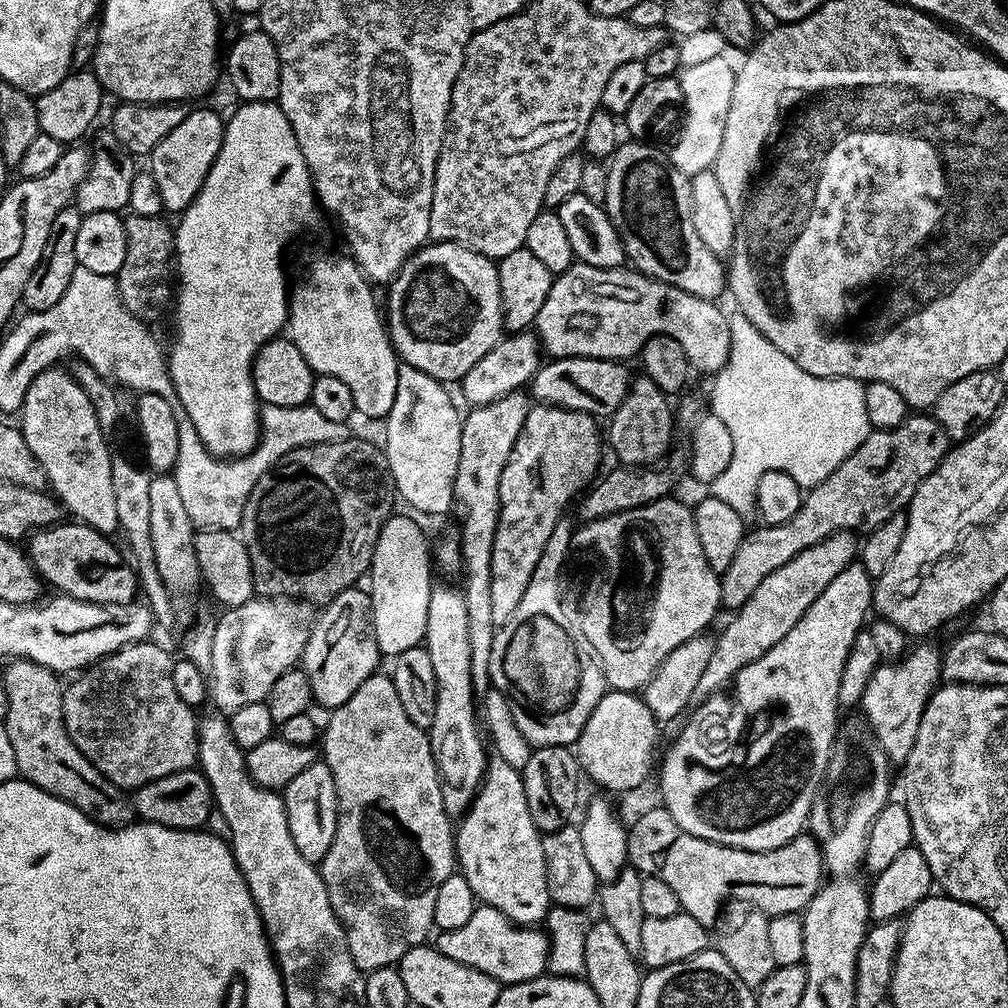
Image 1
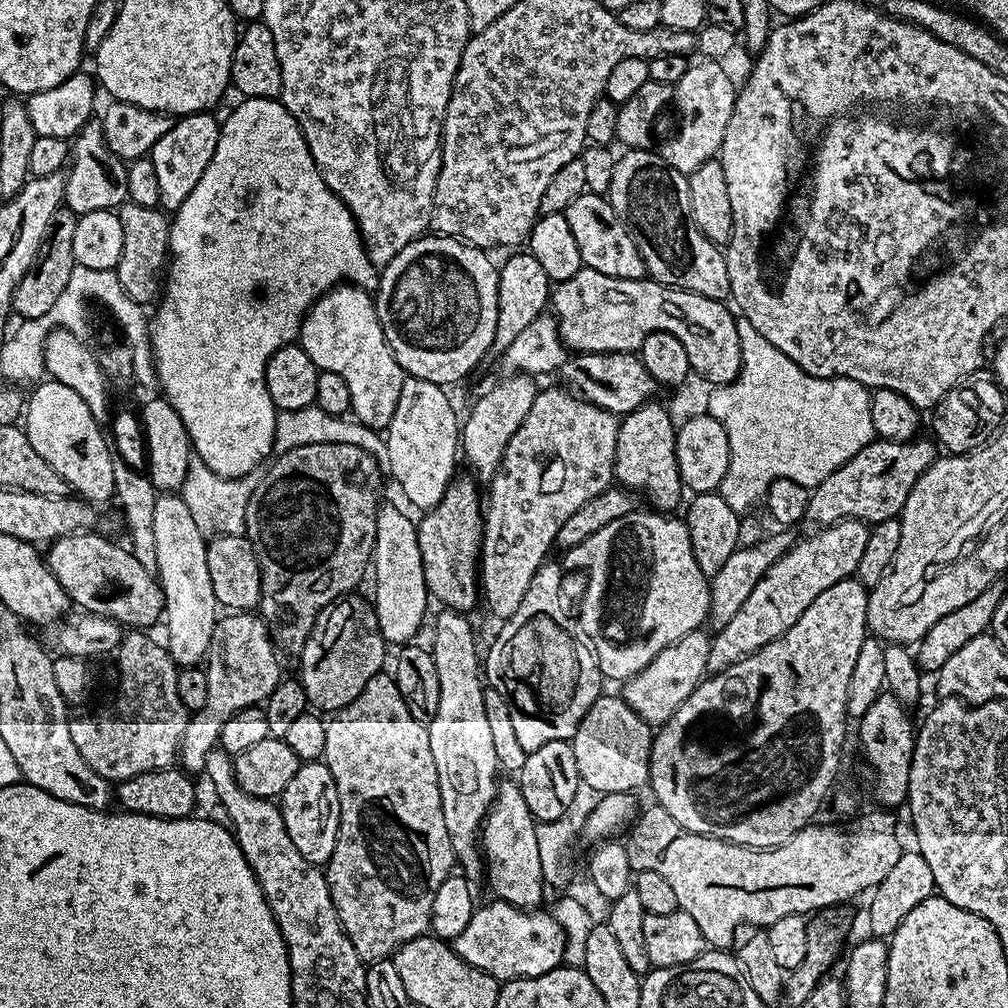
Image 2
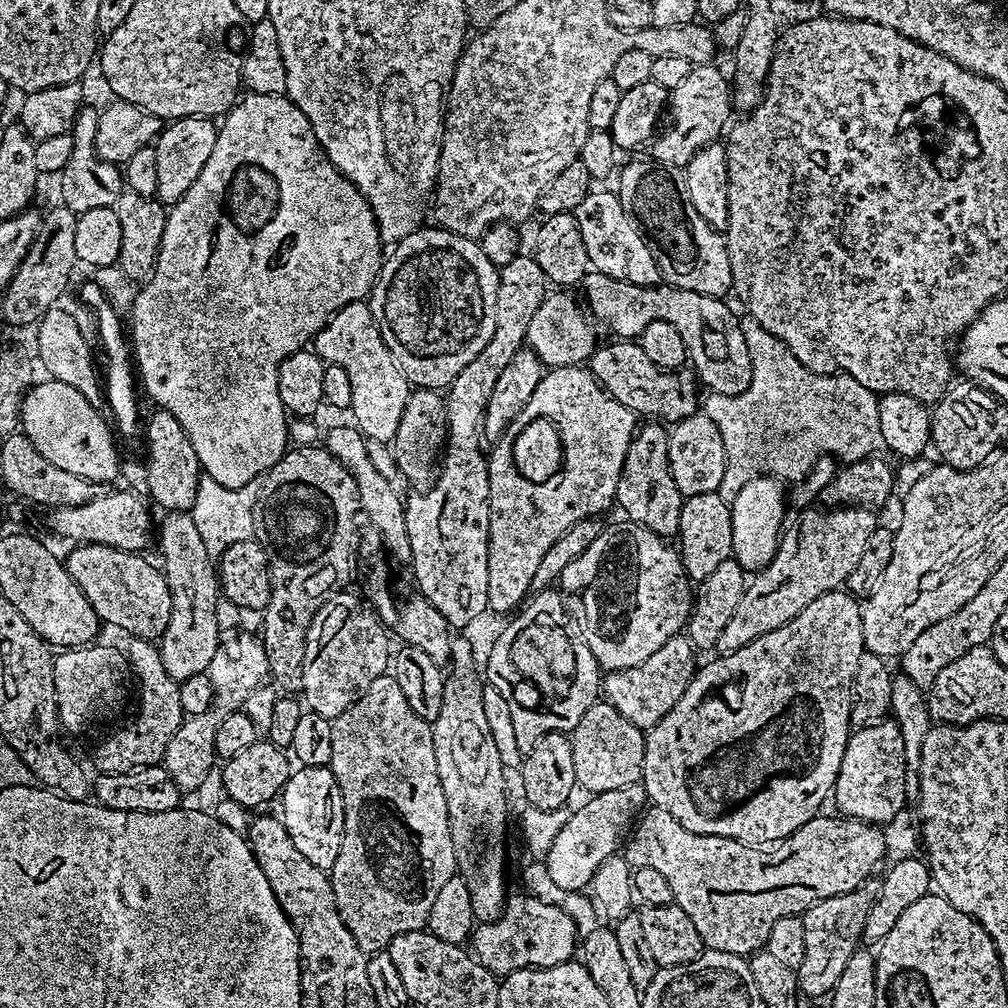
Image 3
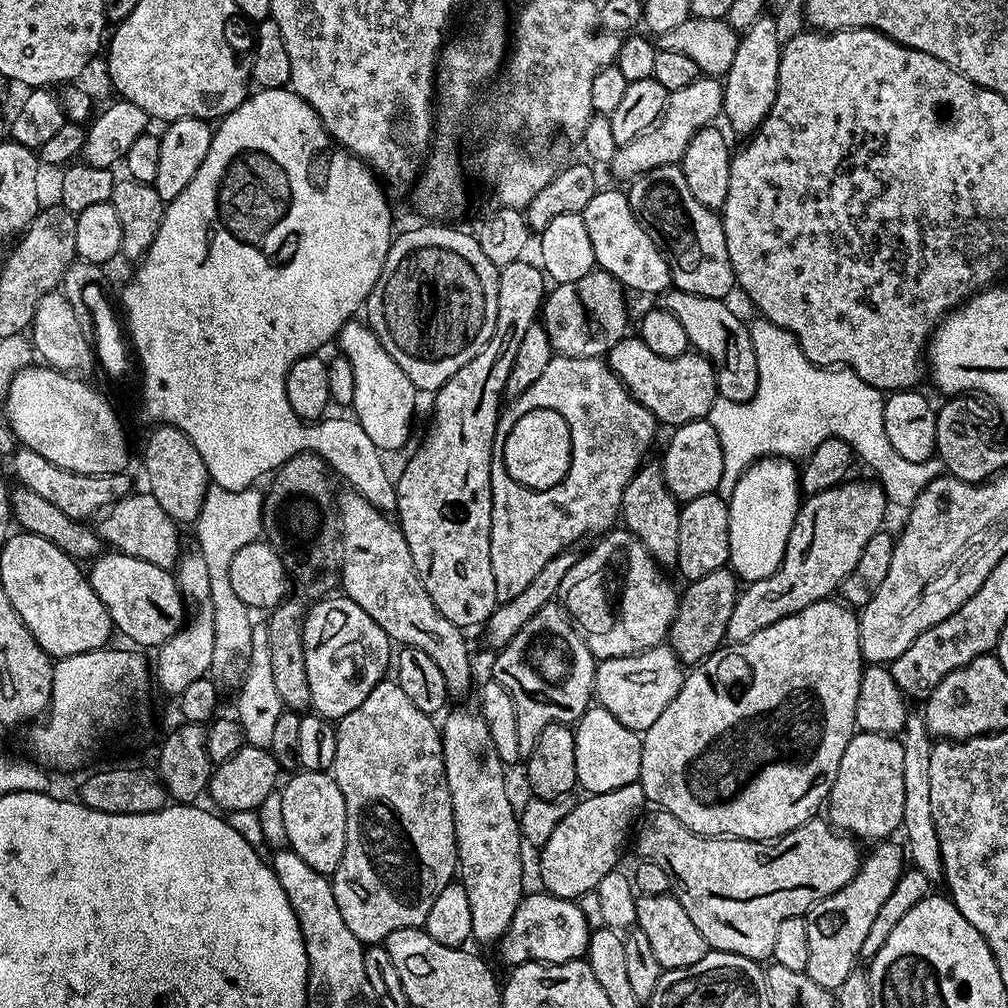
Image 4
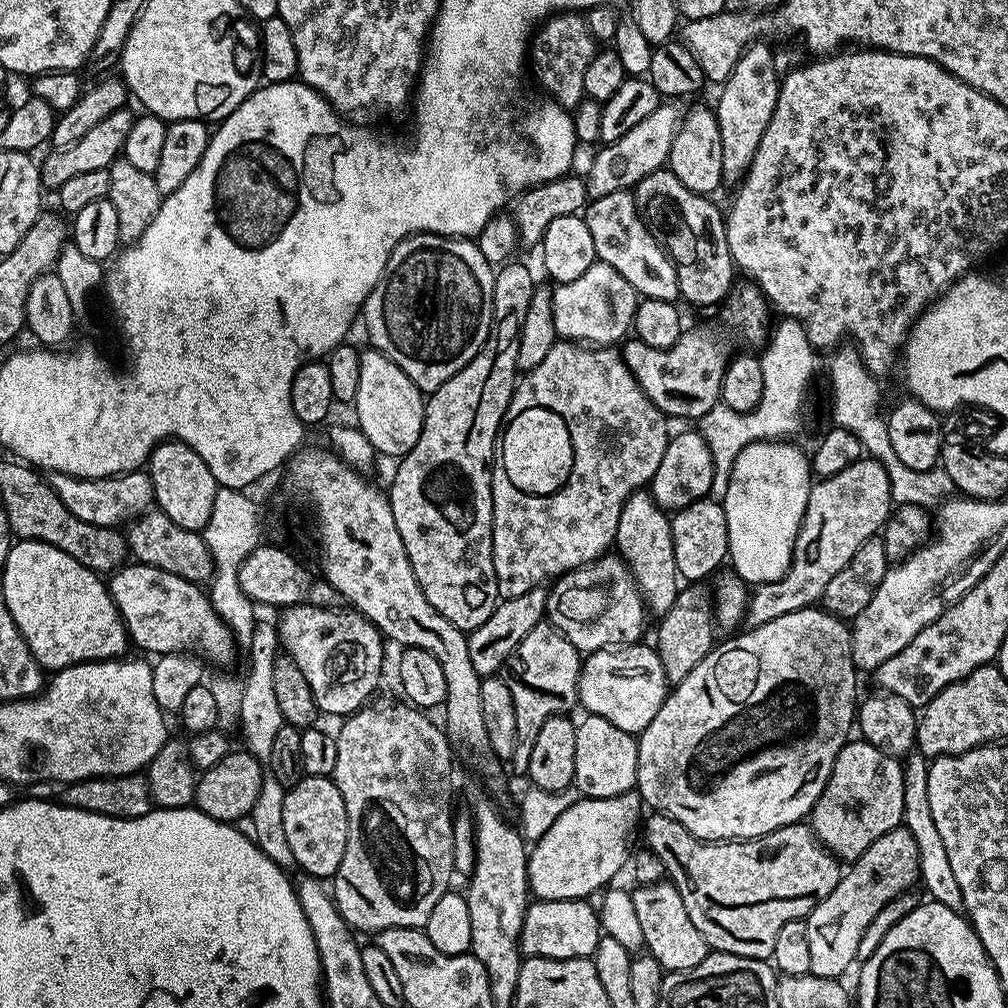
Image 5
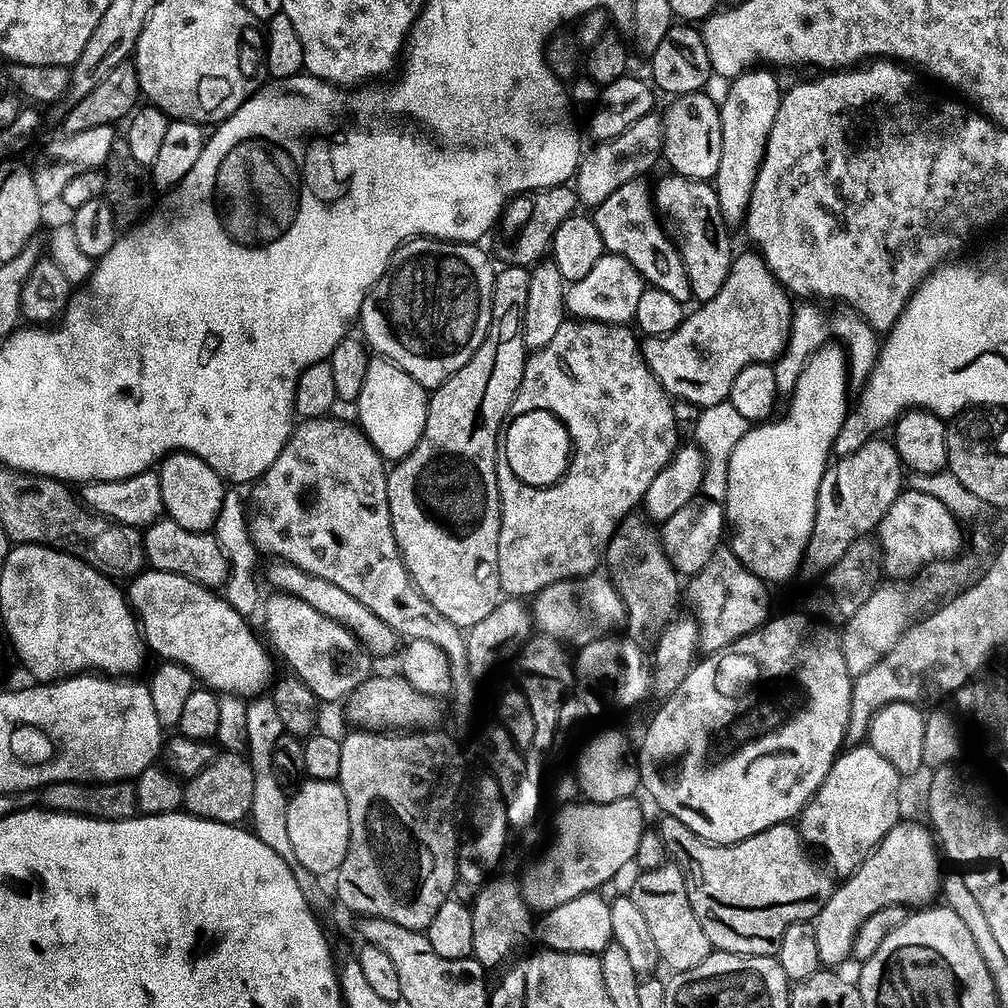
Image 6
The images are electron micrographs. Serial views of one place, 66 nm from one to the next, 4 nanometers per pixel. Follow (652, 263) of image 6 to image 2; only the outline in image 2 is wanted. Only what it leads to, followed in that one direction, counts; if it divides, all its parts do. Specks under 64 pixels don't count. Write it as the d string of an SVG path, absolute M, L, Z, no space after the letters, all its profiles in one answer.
M586 190L578 198L574 198L574 202L570 202L570 206L563 213L566 222L570 222L570 230L574 233L574 239L578 241L578 250L582 254L582 262L585 268L598 270L598 274L610 274L610 278L645 279L644 260L640 256L629 225L625 224L623 216L614 210L614 206L610 206L607 195Z

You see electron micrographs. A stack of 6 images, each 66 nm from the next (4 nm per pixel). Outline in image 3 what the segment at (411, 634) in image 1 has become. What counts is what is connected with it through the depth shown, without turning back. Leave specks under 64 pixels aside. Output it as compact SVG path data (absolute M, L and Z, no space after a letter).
M349 426L349 428L332 428L327 429L326 447L330 454L334 454L334 458L338 458L338 462L342 462L342 466L346 466L346 470L350 470L350 474L356 479L356 485L360 491L360 506L363 515L368 515L371 527L380 535L383 547L396 560L411 561L412 554L410 552L410 534L406 534L406 514L404 513L405 501L400 500L400 496L395 492L393 481L382 478L382 474L378 474L378 469L374 466L374 462L370 462L370 454L366 454L366 437L359 428Z

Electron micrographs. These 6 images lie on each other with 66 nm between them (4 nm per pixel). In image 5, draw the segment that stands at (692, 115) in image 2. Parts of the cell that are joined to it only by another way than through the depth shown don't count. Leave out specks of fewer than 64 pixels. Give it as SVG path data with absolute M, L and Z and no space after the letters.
M661 103L660 108L650 114L650 118L642 118L642 122L638 122L634 130L622 134L618 142L610 142L600 148L601 152L593 158L592 165L589 166L588 172L586 171L589 197L635 189L636 184L646 178L646 174L654 174L659 168L667 165L670 146L682 119L681 109L676 109L672 104L675 103Z

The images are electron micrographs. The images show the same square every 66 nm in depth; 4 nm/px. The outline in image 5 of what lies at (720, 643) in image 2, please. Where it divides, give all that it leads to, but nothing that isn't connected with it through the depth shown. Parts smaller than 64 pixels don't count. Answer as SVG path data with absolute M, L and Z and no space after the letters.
M855 460L846 470L833 476L817 479L806 502L806 514L794 542L794 554L790 570L778 582L759 585L748 601L748 628L757 628L782 614L794 614L794 610L811 608L824 599L824 591L834 574L848 565L850 558L858 554L858 546L866 538L877 535L894 511L888 471L876 460Z

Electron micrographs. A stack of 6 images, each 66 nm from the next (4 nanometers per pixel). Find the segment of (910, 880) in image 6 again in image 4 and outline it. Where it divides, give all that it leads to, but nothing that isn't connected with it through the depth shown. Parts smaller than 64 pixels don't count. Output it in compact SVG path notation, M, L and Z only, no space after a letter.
M877 843L873 847L876 849L861 859L859 870L846 886L842 886L842 890L822 898L808 909L806 935L810 937L810 962L806 962L806 972L819 986L835 990L846 982L851 972L857 971L866 933L870 931L878 910L882 910L882 902L890 898L894 886L898 886L898 878L906 870L905 849L892 843Z

